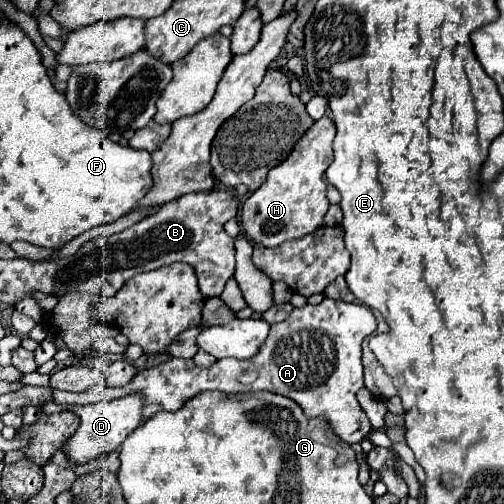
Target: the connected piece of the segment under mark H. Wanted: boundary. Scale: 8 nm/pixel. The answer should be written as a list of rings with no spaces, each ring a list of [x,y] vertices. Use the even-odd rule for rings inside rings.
[[[329,116],[315,120],[315,124],[295,144],[287,160],[269,172],[267,180],[245,200],[241,208],[241,228],[245,238],[249,238],[253,244],[275,248],[287,240],[303,238],[323,226],[323,218],[329,208],[323,174],[333,162],[333,138],[333,120]]]

